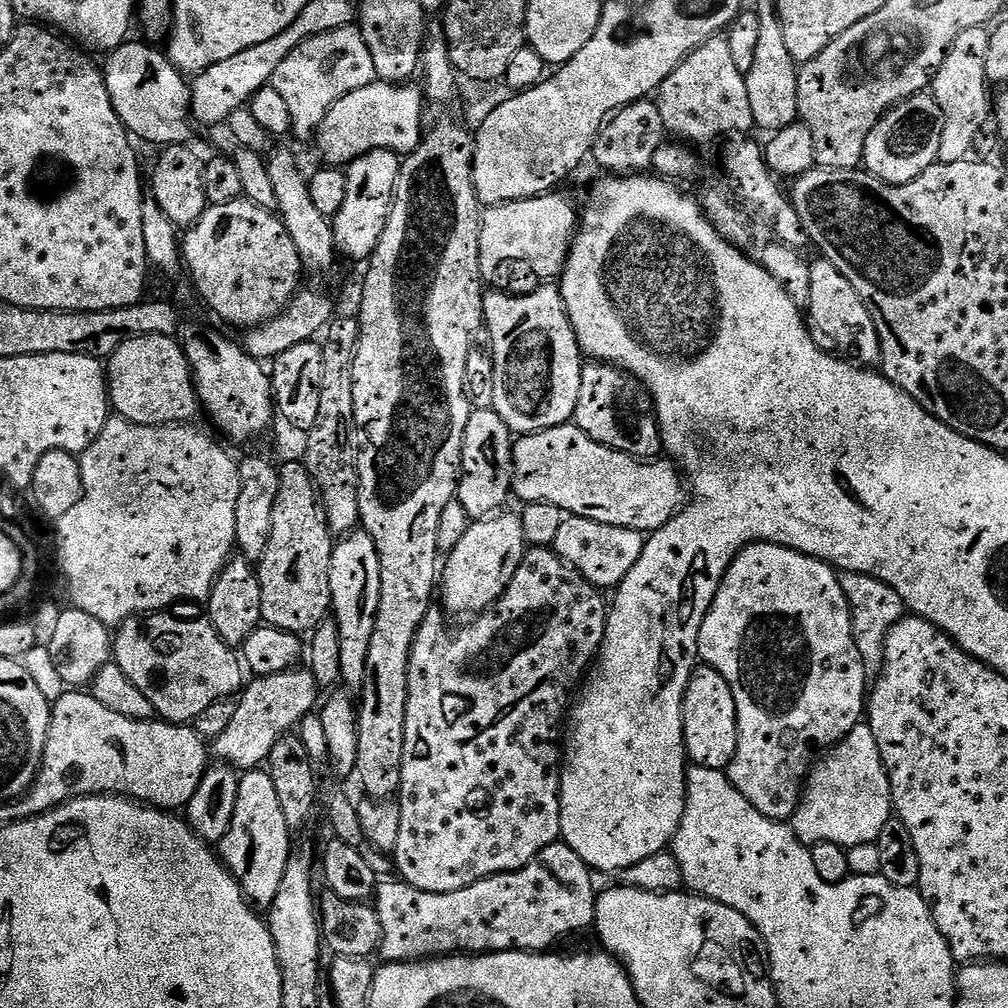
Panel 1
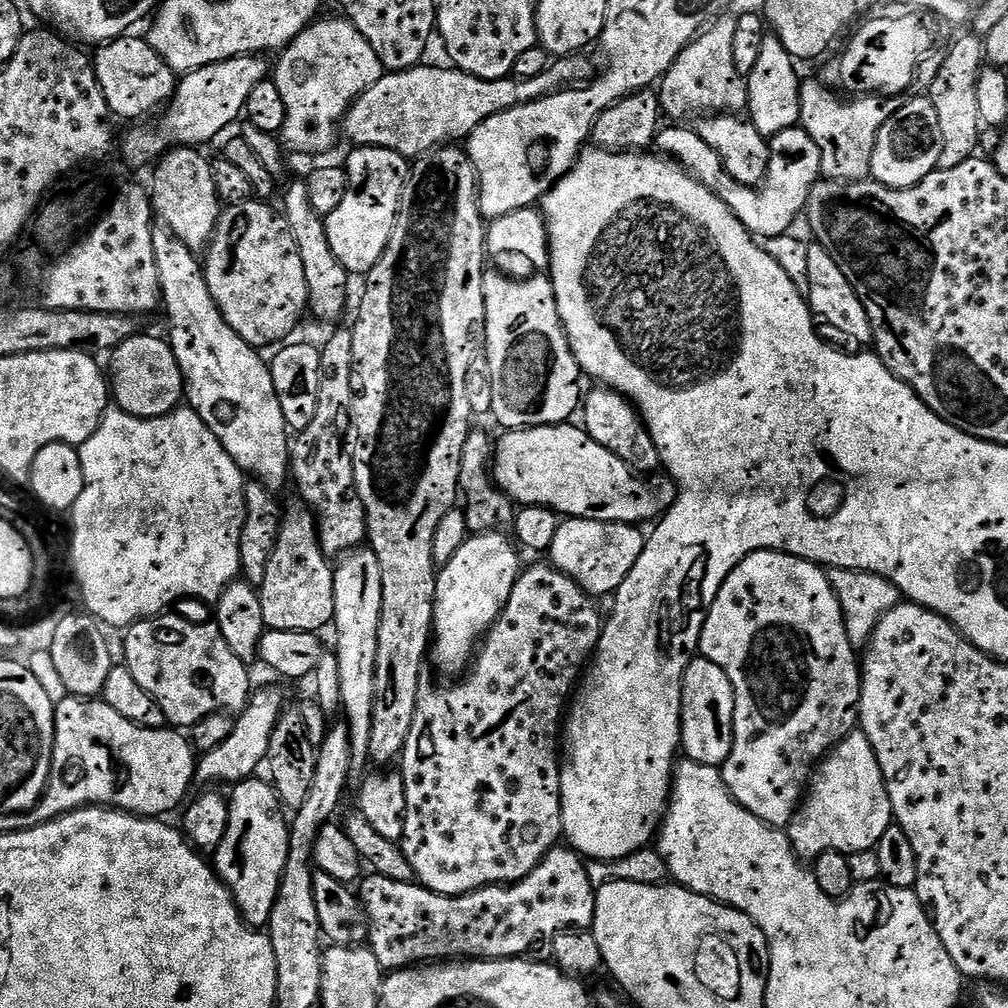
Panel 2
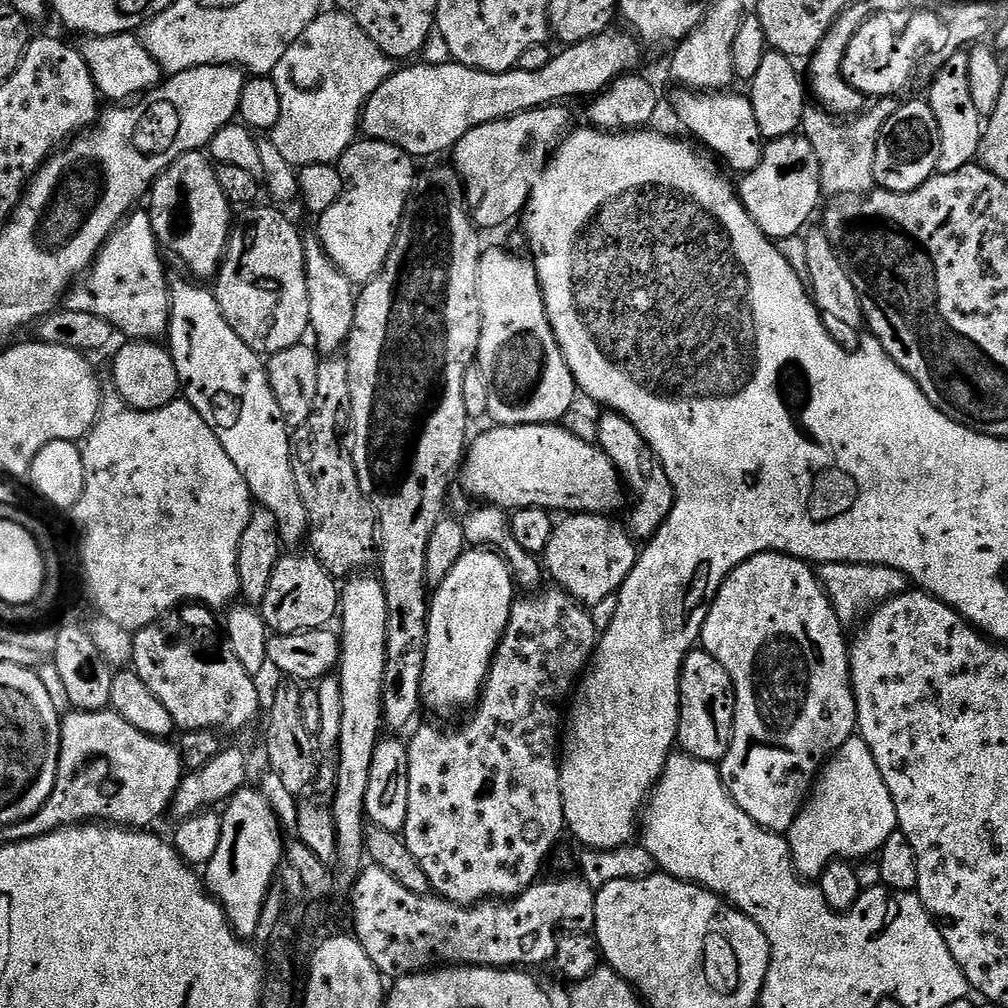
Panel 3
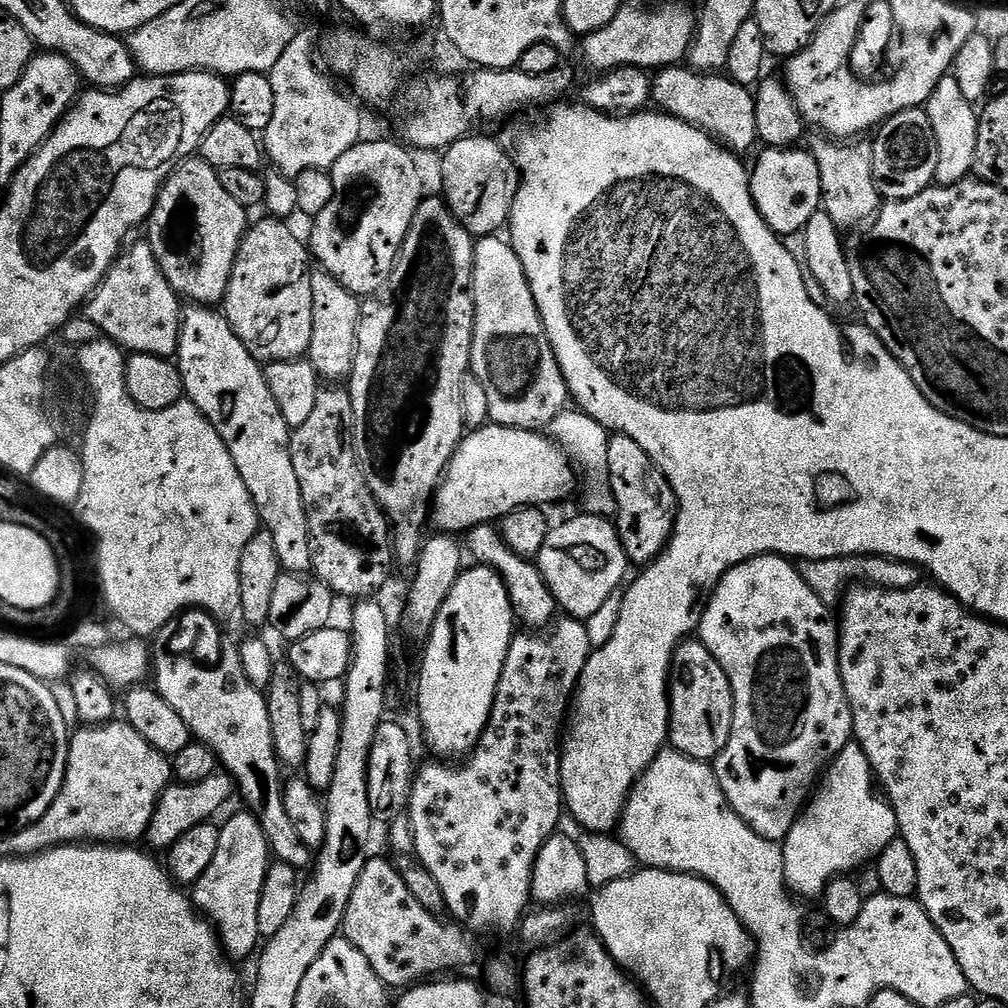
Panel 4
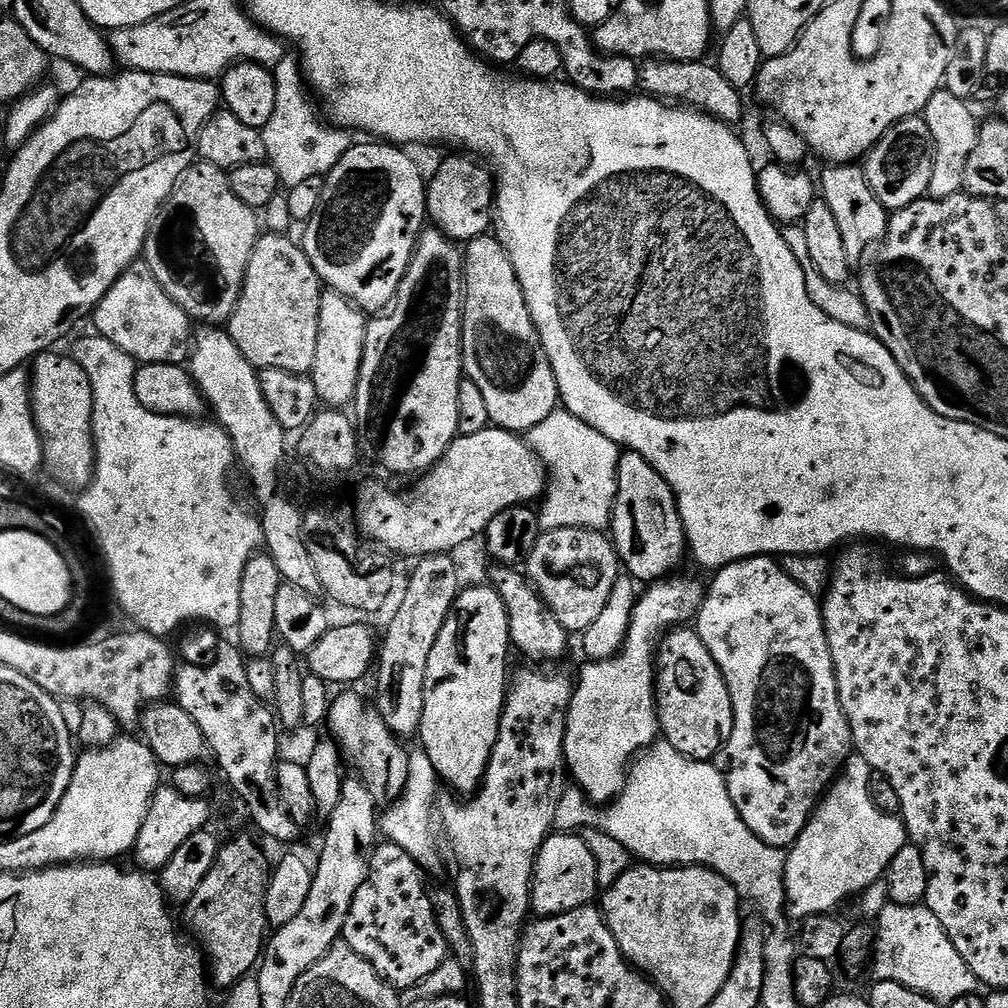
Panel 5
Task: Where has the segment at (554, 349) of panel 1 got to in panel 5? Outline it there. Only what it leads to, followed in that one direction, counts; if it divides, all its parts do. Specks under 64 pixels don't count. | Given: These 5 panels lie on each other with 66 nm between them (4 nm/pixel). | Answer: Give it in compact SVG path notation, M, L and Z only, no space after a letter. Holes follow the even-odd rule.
M485 234L476 240L467 241L464 253L464 376L482 390L482 398L486 402L486 410L490 410L490 421L495 427L504 428L507 432L526 434L538 422L543 422L545 418L550 418L550 414L557 411L560 404L560 391L558 382L554 378L554 370L550 366L550 358L546 358L546 350L540 341L538 330L530 318L530 310L526 306L526 298L522 294L522 286L518 282L518 274L514 274L514 266L506 254L506 250L500 245L499 239L495 235Z

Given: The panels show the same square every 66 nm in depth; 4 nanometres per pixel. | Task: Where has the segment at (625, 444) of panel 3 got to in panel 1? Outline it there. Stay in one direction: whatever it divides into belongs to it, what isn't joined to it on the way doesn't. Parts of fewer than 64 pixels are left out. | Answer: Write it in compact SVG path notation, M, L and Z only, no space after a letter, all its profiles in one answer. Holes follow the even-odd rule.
M584 364L574 423L587 436L594 438L594 442L605 444L616 452L624 452L646 461L661 455L660 426L656 422L656 407L652 404L652 396L640 381L614 364Z

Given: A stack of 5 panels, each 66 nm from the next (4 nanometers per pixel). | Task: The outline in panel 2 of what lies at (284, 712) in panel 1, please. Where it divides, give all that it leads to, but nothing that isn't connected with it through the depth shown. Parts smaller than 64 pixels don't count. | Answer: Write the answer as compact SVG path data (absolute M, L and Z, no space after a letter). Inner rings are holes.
M260 688L253 691L248 705L235 717L233 732L220 746L199 757L196 780L204 786L212 786L215 780L225 780L228 786L235 786L243 780L253 779L257 775L256 767L263 765L268 758L270 734L278 718L286 711L284 692L280 688Z

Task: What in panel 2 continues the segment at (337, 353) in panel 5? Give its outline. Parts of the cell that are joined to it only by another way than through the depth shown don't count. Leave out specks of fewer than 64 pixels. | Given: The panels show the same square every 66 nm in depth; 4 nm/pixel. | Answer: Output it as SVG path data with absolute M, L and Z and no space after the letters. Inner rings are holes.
M303 179L294 181L285 190L282 211L294 234L294 242L298 242L298 254L302 254L302 270L306 273L311 315L321 316L324 320L338 319L348 304L350 273L346 266L342 266L342 262L338 262L338 258L334 258L334 250L330 250L330 238L326 238L324 217L310 203L310 190Z

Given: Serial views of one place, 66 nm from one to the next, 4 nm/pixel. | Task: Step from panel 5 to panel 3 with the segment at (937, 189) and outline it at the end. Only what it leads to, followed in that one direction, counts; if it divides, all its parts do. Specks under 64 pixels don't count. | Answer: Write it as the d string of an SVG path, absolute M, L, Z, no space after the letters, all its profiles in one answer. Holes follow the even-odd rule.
M956 51L937 70L926 93L930 110L934 110L934 118L938 118L940 157L936 170L939 174L954 174L954 170L962 170L962 166L973 163L980 155L982 117L978 106L974 106L973 96L970 95L970 58L967 51Z

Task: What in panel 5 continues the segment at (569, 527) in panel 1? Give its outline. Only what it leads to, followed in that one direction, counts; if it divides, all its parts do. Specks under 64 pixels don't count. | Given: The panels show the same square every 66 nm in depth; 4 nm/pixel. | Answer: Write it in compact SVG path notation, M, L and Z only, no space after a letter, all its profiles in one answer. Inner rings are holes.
M549 528L541 531L534 550L527 558L526 575L546 602L546 606L554 610L554 618L562 622L566 631L569 634L583 634L606 607L610 590L614 590L614 582L622 575L622 565L616 554L616 545L603 531L595 528Z

